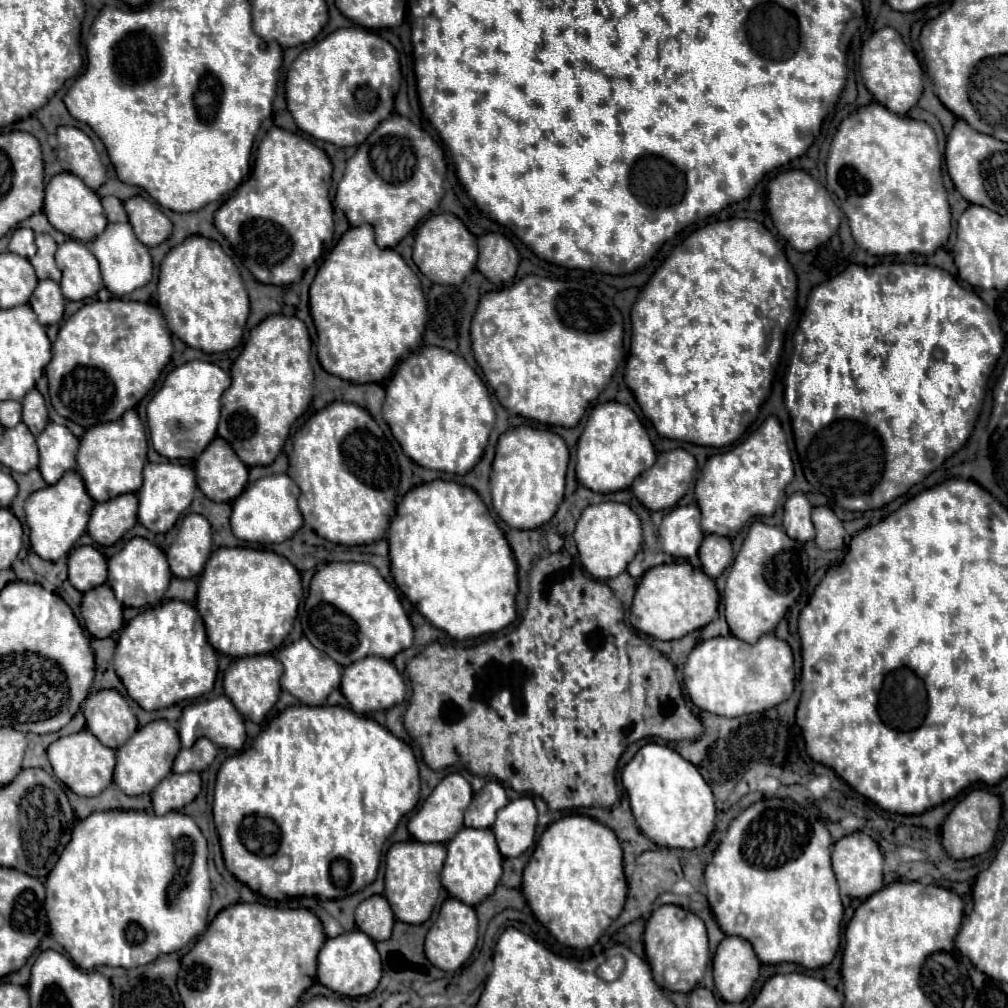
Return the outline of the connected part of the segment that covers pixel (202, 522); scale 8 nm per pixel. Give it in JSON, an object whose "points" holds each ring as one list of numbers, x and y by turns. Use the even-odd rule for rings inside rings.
{"points":[[188,514,178,536,166,552,170,570,176,578,198,578,212,554,212,530,204,516]]}

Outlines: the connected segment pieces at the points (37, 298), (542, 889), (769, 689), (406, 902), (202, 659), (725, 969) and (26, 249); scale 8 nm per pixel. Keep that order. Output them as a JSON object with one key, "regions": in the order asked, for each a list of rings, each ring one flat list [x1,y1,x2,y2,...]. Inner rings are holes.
{"regions":[[[42,280,36,290,34,290,34,302,40,306,36,312,38,322,42,326,50,326,50,324,58,324,64,316,64,296,60,292,58,282,54,280]],[[564,816,552,822,537,840,530,862,524,868,522,894,538,922,564,946,590,948,620,916,626,900,626,880,622,870,622,848,616,834,586,816]],[[764,634,756,644,746,644,734,636,700,642,684,666,684,684,690,700,718,716,736,718,764,712,784,702,794,690,794,658,788,642,774,634]],[[416,840,398,842,390,846,386,854,386,900,392,906,392,912,398,920,406,924,424,924,434,904,440,896,440,872,446,860,446,846,444,844,424,844]],[[168,600,162,606,140,612,124,626,114,654,114,668,118,678,126,686,128,696,134,702,138,702,144,710,160,710,160,708,170,708,182,700,200,698,202,694,210,692,218,670,218,656,206,640,204,622,196,612,196,608,182,600]],[[726,936,718,944,712,966,716,990,726,1002,742,1002,760,974,760,960,740,936]],[[16,228,14,234,10,236,8,250,22,256,22,258,32,258,36,254,36,244,34,244,34,232,30,228]]]}

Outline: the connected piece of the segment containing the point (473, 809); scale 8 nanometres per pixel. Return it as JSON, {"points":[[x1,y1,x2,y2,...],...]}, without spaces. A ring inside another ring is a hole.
{"points":[[488,782,474,794,470,808,466,810,464,824,470,828,492,828,496,812,508,804,508,796,498,782]]}

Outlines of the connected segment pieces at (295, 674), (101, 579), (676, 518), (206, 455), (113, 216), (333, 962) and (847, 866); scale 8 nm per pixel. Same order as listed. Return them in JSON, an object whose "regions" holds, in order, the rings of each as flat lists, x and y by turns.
{"regions":[[[300,638,300,640,292,642,290,646,282,648,278,652,278,660,284,666,282,690,290,692,306,706,324,706,328,694,340,686,342,666,338,666,334,660,330,660,330,656,326,656,322,650,314,648,306,638]],[[80,546,70,552,68,580,78,592,88,592,106,582,106,558,92,546]],[[694,504,672,508,658,530,662,550,674,558,694,558,698,556,704,532,700,528,700,512]],[[216,436,196,458,194,470,198,488,214,502,236,500,248,482,246,464,238,460,236,452,220,436]],[[106,196,102,198,102,206,104,206,104,212,106,212,106,218,108,222,126,222,126,212,124,212,124,206,118,198,114,196]],[[352,930,336,938,328,938,318,954,318,982,330,988,332,992,344,996,364,996,378,986,380,978,382,962,378,950,374,946,374,940,370,940,370,936,366,936,364,932]],[[854,832,850,836,844,836,834,844,832,850,832,868,836,872,836,880,840,884,840,892,850,898,868,898,870,894,878,892,882,882,882,868,884,868,884,856,878,848,878,844,866,836,864,832]]]}

